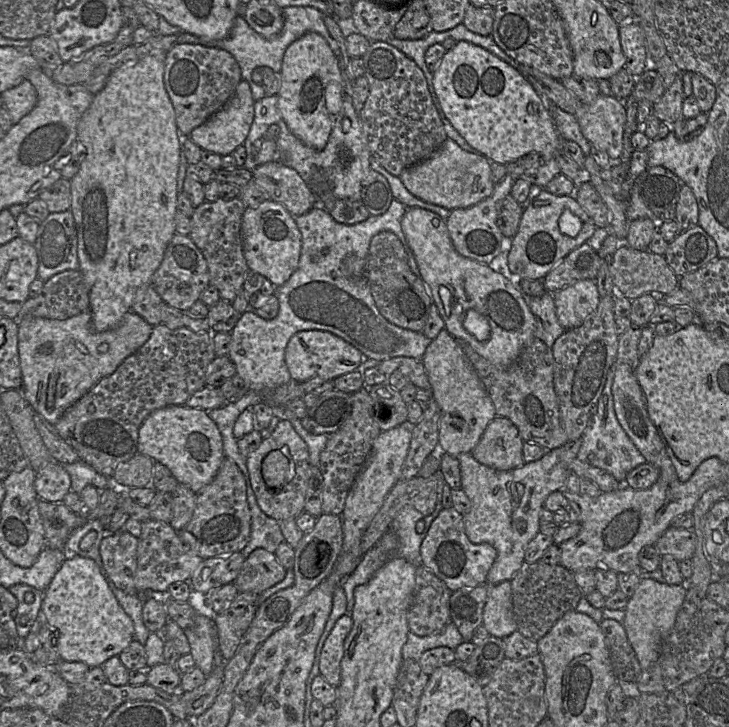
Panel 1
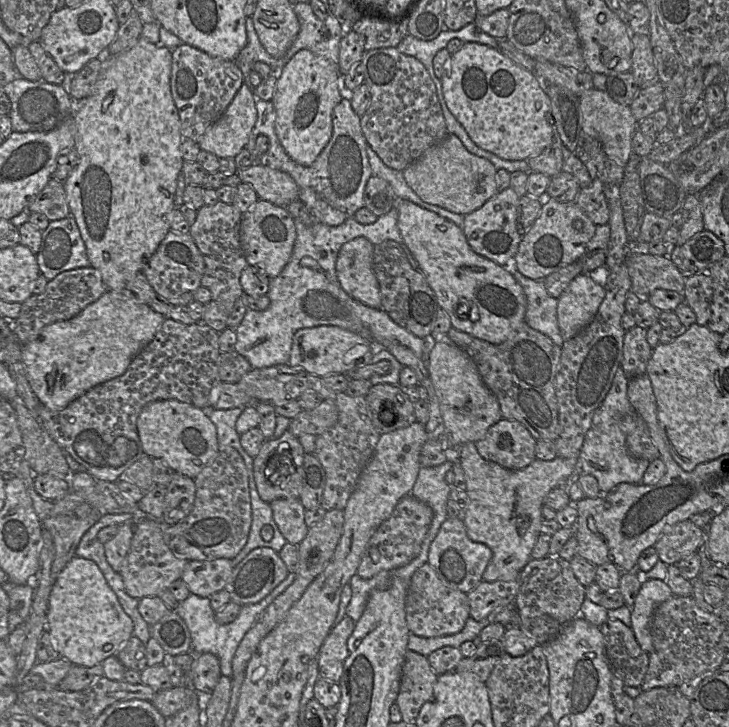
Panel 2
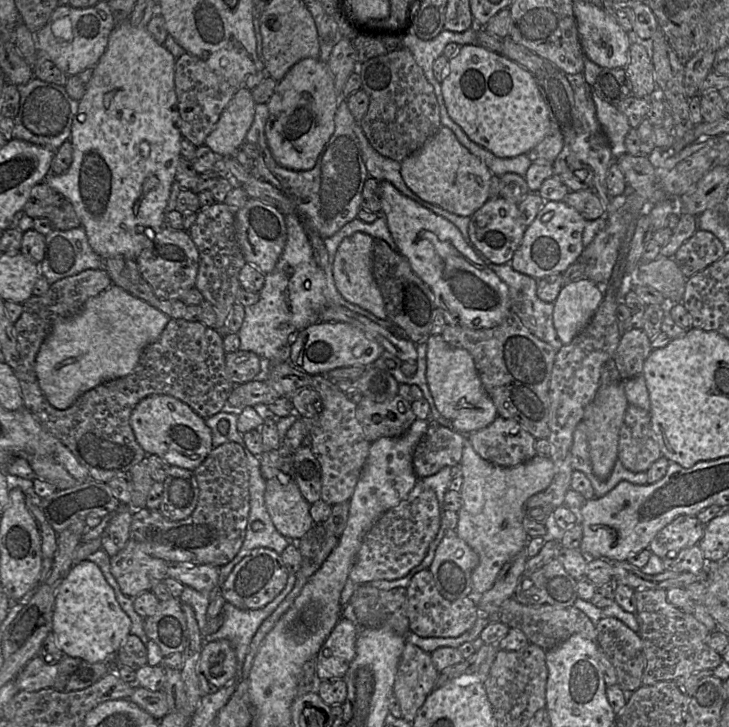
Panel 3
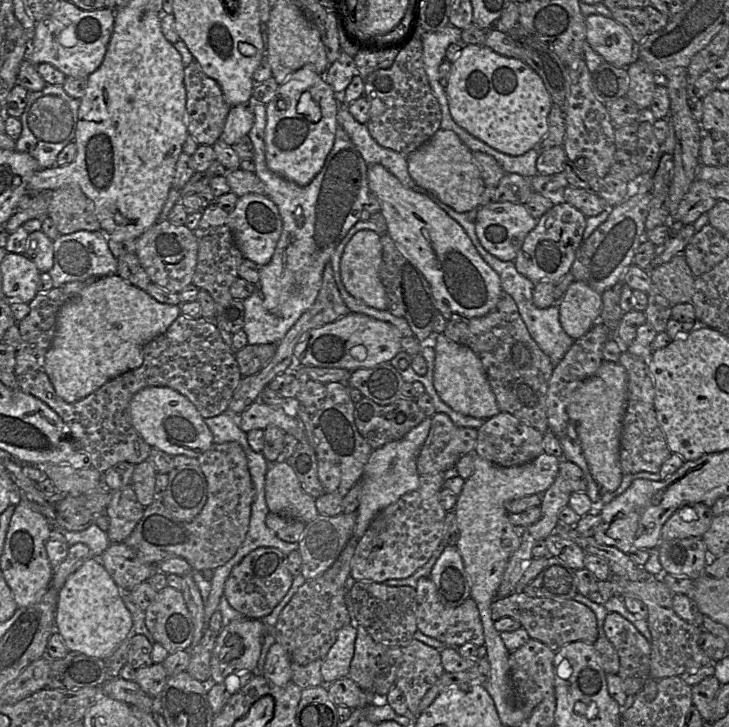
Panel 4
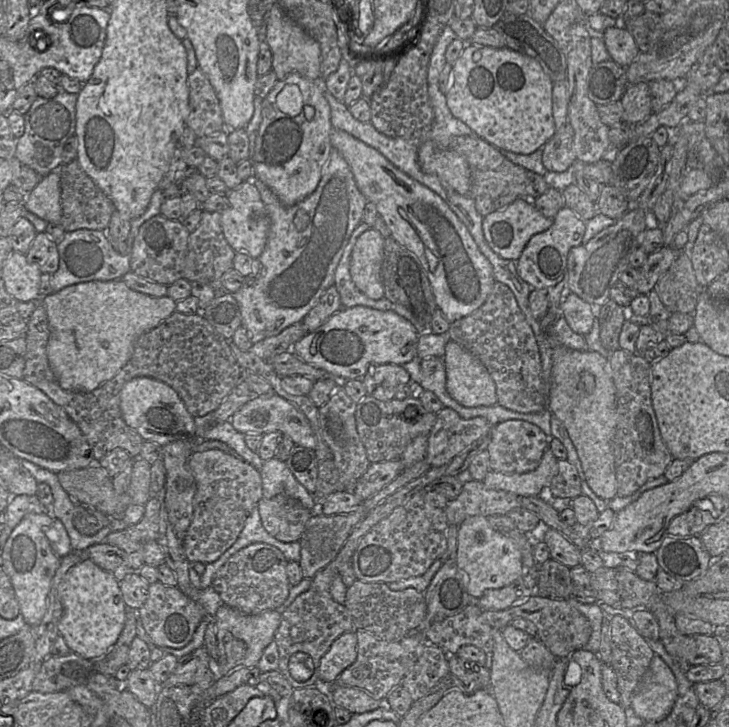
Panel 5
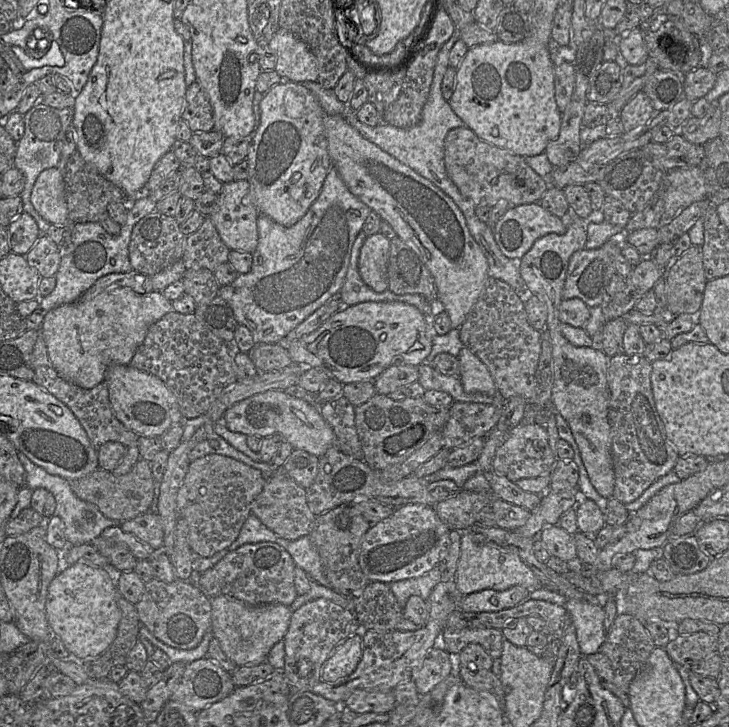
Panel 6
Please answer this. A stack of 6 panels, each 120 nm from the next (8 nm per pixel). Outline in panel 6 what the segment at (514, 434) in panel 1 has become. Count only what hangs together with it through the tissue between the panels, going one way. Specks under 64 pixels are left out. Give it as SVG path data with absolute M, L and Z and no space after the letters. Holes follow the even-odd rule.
M519 424L510 431L506 441L497 449L492 472L516 482L520 479L551 475L556 463L557 460L549 445L547 430L537 424Z

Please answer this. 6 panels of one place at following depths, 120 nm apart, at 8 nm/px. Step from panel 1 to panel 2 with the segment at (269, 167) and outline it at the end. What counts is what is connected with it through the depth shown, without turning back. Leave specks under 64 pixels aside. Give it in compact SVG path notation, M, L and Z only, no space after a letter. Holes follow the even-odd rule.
M254 160L247 168L237 168L237 174L242 182L251 185L259 199L284 208L299 200L299 187L288 173Z

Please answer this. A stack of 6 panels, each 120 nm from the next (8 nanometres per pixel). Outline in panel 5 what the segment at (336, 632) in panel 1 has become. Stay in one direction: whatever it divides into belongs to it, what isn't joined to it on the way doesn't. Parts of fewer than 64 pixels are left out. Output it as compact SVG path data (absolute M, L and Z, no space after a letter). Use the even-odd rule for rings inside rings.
M356 631L342 634L320 660L319 678L324 684L334 684L342 672L357 658L358 638Z

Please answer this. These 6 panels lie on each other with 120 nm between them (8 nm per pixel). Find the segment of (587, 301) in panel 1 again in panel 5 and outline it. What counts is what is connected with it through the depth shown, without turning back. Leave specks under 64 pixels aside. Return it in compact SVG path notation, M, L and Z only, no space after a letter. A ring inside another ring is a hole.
M572 292L565 294L560 305L561 316L565 317L569 327L583 336L592 329L596 309Z

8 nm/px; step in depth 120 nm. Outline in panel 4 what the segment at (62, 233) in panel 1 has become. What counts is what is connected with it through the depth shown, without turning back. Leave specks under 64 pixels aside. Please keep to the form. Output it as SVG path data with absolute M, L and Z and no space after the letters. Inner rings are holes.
M79 230L71 234L60 234L53 241L53 250L54 263L48 273L55 288L69 282L95 280L117 273L117 259L108 247L107 236L101 230Z

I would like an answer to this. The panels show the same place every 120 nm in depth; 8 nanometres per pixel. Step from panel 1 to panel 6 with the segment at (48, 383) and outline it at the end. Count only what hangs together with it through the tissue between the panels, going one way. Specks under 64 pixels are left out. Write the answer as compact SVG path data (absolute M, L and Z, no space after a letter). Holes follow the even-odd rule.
M128 287L109 288L91 300L81 300L50 310L39 328L49 360L60 377L83 389L105 379L109 366L129 365L149 328L174 311L161 291L139 294Z

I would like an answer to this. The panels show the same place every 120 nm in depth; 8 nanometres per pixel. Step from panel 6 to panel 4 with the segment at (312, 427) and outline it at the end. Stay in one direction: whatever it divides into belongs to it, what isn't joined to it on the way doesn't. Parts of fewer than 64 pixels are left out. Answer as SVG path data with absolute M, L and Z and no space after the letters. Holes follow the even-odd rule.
M259 399L236 416L236 420L239 428L245 433L252 429L265 430L267 427L276 426L285 433L294 436L299 442L307 441L300 420L286 414L283 407L268 405Z

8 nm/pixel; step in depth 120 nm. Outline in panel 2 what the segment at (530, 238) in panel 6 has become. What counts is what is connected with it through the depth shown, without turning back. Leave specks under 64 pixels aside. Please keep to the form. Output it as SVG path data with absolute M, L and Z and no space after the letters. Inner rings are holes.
M508 187L499 191L477 210L464 216L462 231L472 250L500 266L504 266L517 253L522 235L517 231L519 196Z

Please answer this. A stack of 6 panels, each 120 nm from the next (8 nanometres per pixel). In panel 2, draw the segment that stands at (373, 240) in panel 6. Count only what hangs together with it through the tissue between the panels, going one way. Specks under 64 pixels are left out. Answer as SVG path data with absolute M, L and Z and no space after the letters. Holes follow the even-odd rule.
M365 237L343 244L336 261L336 273L344 291L355 300L381 309L381 294L373 271L374 245Z

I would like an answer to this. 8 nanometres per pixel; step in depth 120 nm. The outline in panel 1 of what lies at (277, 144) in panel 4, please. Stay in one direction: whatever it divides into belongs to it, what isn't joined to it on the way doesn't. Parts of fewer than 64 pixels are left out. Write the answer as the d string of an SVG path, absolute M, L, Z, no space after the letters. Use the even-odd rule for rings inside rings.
M309 32L292 42L284 53L280 77L281 87L277 94L277 105L284 122L291 133L305 145L316 151L321 151L325 148L332 131L331 115L326 107L327 86L330 83L336 83L342 93L342 98L345 95L337 59L325 38L318 33Z

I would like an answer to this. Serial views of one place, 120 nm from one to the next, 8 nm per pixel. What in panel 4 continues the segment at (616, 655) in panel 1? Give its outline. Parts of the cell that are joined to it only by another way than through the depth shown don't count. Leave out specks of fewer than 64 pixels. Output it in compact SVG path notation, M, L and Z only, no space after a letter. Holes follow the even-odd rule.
M619 613L605 617L603 630L619 658L617 675L627 696L636 696L649 677L650 643Z

